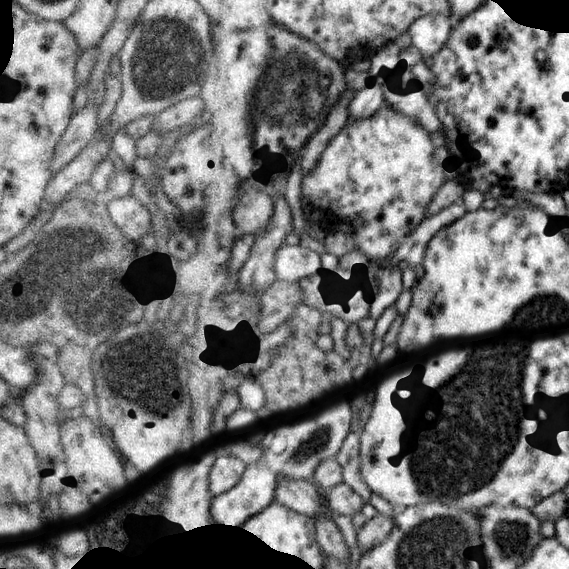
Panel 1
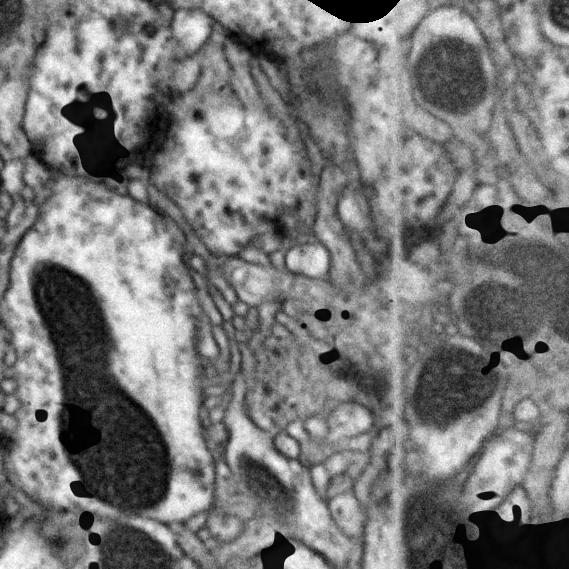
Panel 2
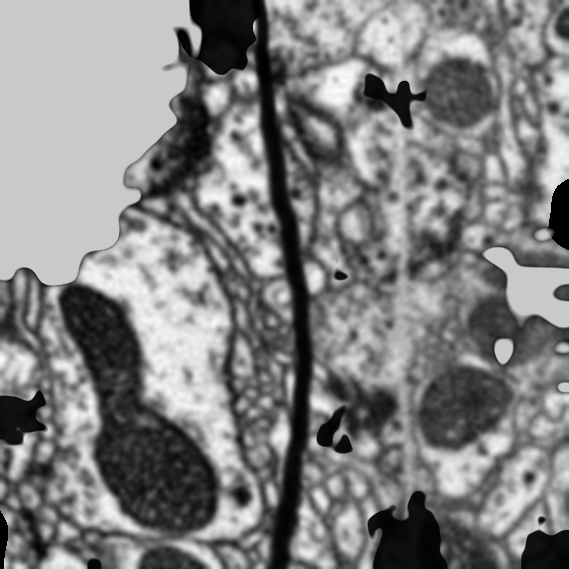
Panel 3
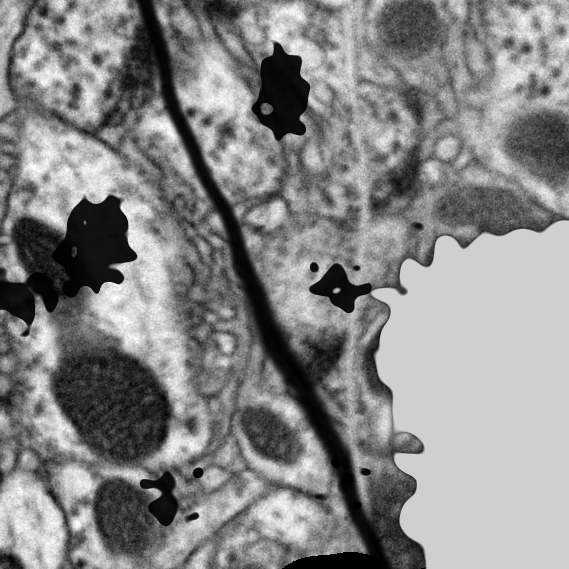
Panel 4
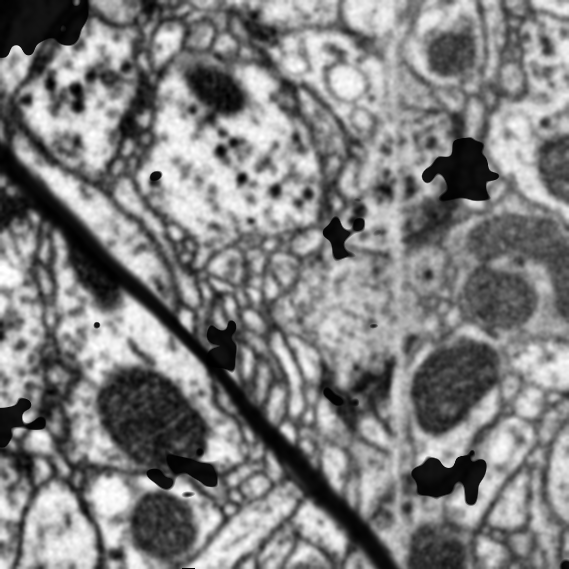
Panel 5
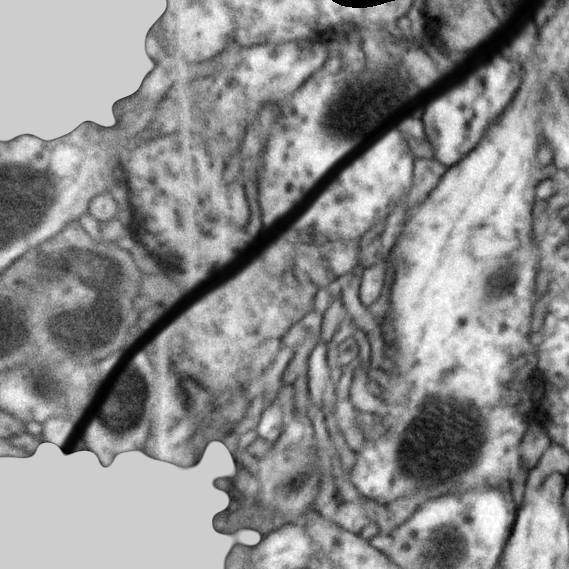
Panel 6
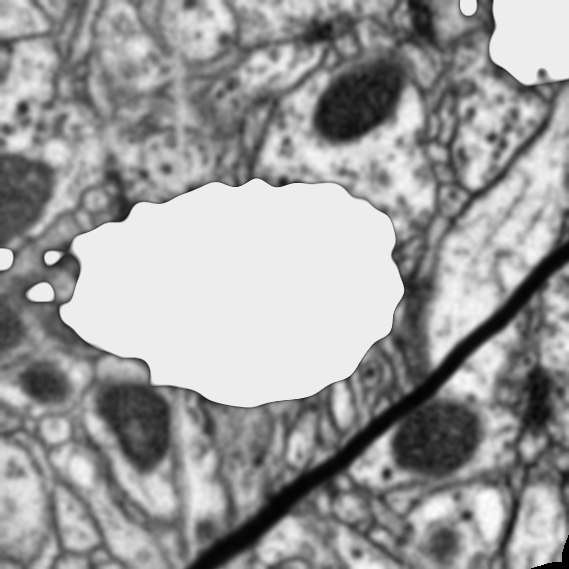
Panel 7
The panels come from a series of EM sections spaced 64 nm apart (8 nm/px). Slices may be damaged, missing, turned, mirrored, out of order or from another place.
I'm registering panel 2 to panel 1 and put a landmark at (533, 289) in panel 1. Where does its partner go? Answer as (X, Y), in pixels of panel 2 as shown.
(73, 265)

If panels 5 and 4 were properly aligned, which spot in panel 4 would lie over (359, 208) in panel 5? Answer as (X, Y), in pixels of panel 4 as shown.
(324, 176)

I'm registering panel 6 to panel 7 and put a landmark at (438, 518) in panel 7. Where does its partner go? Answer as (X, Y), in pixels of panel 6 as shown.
(441, 523)

